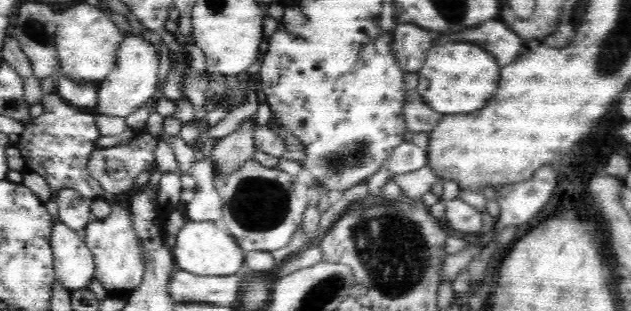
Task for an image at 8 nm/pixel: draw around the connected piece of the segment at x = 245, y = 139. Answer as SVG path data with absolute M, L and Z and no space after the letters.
M253 114L244 119L232 134L217 140L211 150L215 171L229 175L242 166L242 163L253 159L253 154L256 151L253 135L255 135L256 128L255 114Z

